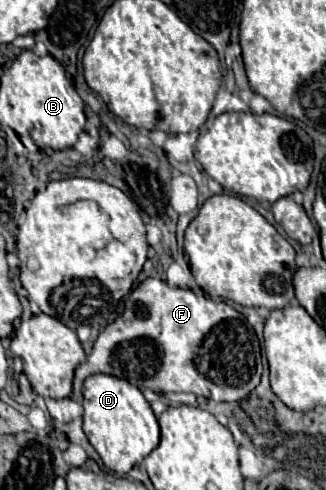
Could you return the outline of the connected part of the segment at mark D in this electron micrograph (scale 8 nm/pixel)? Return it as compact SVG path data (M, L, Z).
M92 374L84 380L84 432L110 472L126 474L160 442L160 426L142 392L124 378Z

